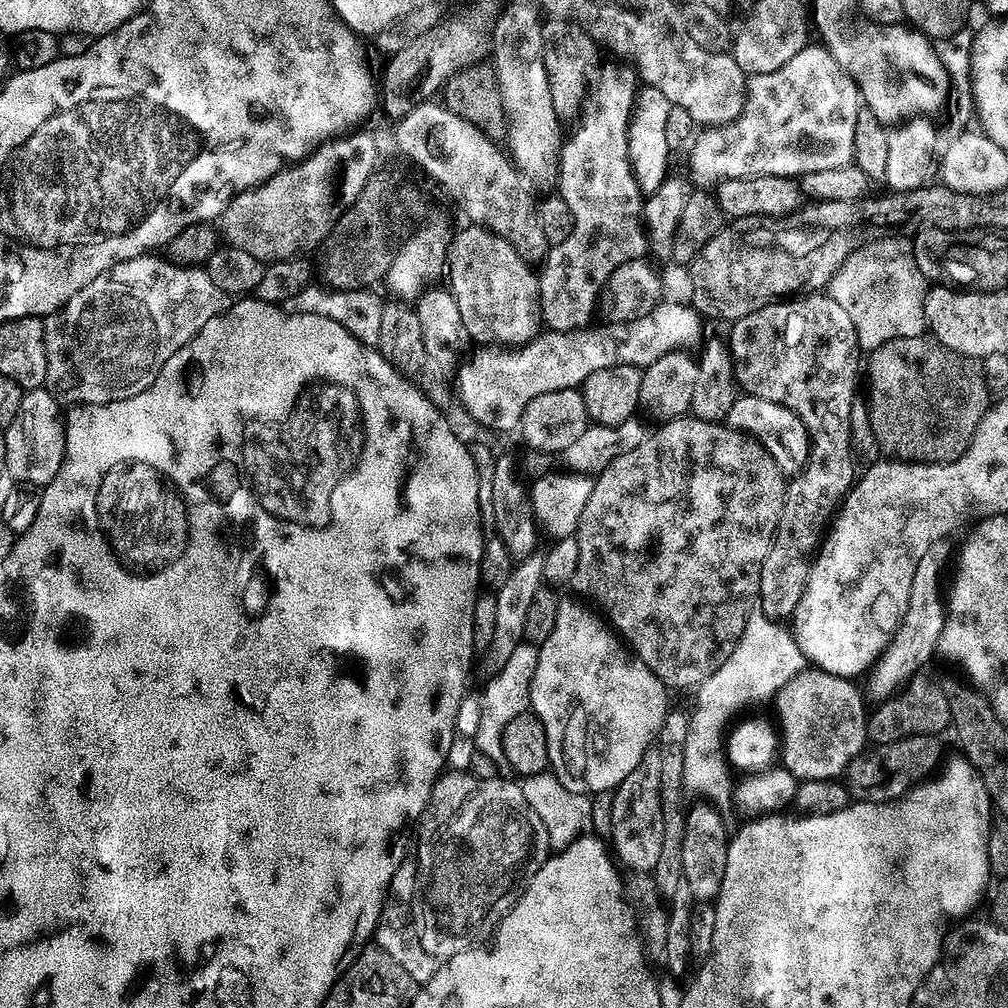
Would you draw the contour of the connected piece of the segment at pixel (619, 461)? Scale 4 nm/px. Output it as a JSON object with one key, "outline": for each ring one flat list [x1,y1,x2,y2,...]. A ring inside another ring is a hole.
{"outline":[[691,414,667,420,657,428,660,428,657,432,656,429,649,431,646,440,639,443,634,450,627,451,626,454,611,460,595,477,590,499,586,501,586,508,582,510,582,518,576,527,578,570,574,570,570,588,571,591,577,592,573,592,577,597,591,602,603,613,607,623,615,629,621,641,634,653,635,659,644,664,664,684,665,688,695,690,700,683,710,677,710,674,718,670,718,666,722,665,730,654,733,654,736,643,742,638,747,616,751,614,760,594,762,562,766,562,766,554,770,554,772,539,776,536,776,527,780,521,780,510,776,506,768,508,770,461,768,453,755,440,734,432,721,423,699,420]]}

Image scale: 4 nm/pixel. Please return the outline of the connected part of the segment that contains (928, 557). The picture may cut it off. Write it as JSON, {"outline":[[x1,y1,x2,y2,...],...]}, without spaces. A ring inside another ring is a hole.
{"outline":[[944,546,922,554,922,562,918,562,918,570,914,570,914,582,910,582,910,602,906,606,906,614,892,636,892,640,886,646,886,650,867,673,866,696,869,701,883,702,889,696,896,695,899,689,919,673,916,671,932,655,934,657,937,655,942,626,946,619,946,604,942,597,942,588,940,592,940,567,943,566,947,556,948,552]]}

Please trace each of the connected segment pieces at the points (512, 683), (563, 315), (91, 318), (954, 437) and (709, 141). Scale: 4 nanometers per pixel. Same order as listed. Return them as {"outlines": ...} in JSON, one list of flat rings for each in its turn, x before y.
{"outlines":[[[522,642,516,646,501,670,493,673,488,682,480,692,480,717,476,734,473,736,475,751,488,759,503,763,502,754,502,732,514,718,523,715,529,707,529,683,532,680,534,670,537,668,537,654,539,649,532,644]],[[612,62,591,77,584,107,575,121,572,137,560,145,560,164,556,173,558,195,572,215,572,229,561,244,552,244,538,268,538,311,545,329,554,332,574,332,583,329,591,318,591,308,597,303,604,284,628,260,645,255,645,235,642,233,642,193,632,175,628,158,628,126,638,91,638,77,629,65]],[[145,254,116,264,110,271,94,278,94,282,82,286,82,290,67,300,63,308,44,320,46,384,57,400,68,406,87,406,113,404,142,394,142,390,149,388,154,378,158,378,162,366,192,341,210,318,225,311,226,297,214,282,210,282,203,267,181,268,158,257]],[[924,334,899,336,873,349,869,356,872,357,866,360,866,403,881,453,905,464,950,464,958,459,970,446,978,422,990,407,990,393,981,361,950,350]],[[823,46,815,47,804,47,778,70,747,77,748,89,745,87,742,92,744,108,740,116,731,124,705,127,701,131,704,133,691,141,692,153,688,156,688,164,692,167,693,177,701,176,716,186,721,180,747,176,799,178,818,170,838,170,853,163,854,128,862,106,860,91]]]}

